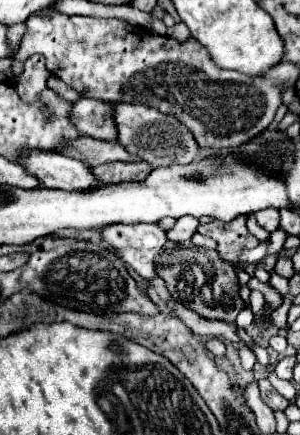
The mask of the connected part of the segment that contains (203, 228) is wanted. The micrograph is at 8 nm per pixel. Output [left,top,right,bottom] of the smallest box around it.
[198,216,258,262]

